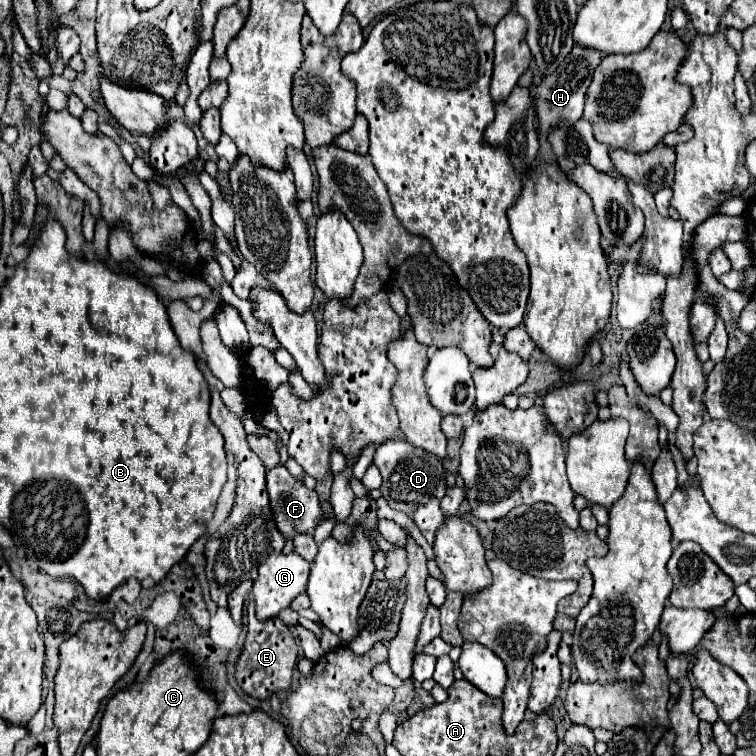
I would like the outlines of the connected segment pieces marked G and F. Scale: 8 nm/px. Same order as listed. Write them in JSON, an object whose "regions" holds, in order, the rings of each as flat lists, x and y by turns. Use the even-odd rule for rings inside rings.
{"regions":[[[271,552,265,564,259,568,259,576,253,584,253,598,257,604,257,618,267,620,277,616,283,608,289,608,291,600,297,598,301,592,305,592,305,584,309,578,309,562,297,556,295,552,283,554,283,552]],[[279,464,279,466,275,466,273,470,267,472,267,492,269,492,269,498,271,498,271,508,273,508,277,528,281,530,281,534,287,540,291,540,297,532,315,530,315,526,319,522,319,516,323,514,323,510,319,506,317,492,309,490,301,480,291,476,285,466]]]}

